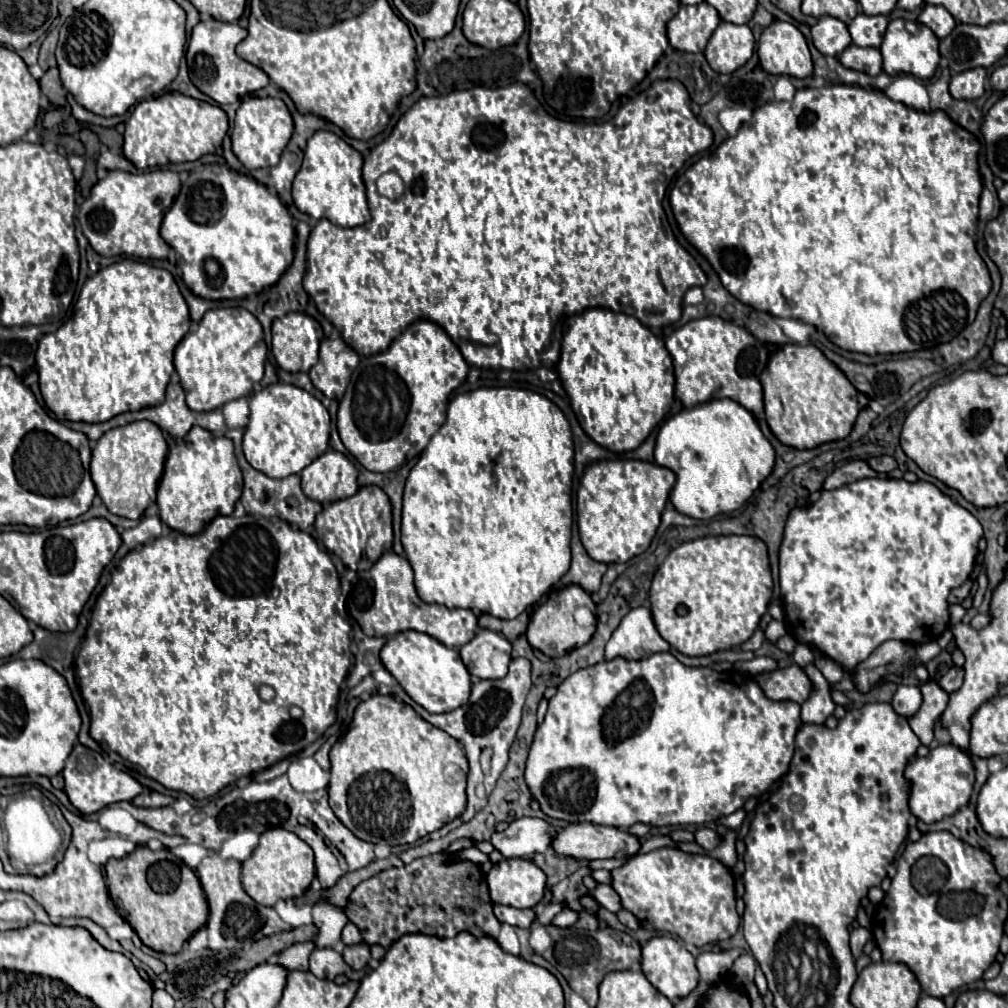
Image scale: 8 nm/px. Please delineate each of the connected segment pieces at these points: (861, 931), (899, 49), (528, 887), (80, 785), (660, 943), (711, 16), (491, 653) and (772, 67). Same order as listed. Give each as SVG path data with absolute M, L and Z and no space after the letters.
M855 928L853 932L851 932L851 952L853 952L853 956L855 958L859 958L861 956L861 952L863 952L863 946L865 946L865 942L871 938L871 932L867 930L867 928Z
M891 20L879 50L881 50L881 56L883 56L883 72L887 72L889 76L913 74L915 78L929 80L935 74L937 64L939 64L939 40L923 24L919 24L919 32L917 34L909 34L905 30L905 22L903 20Z
M505 858L487 874L491 900L513 908L539 904L545 894L545 880L545 872L525 858Z
M81 744L73 746L73 752L69 754L65 768L63 768L63 778L65 778L65 792L69 796L69 802L81 812L81 814L93 814L113 802L123 802L123 800L133 800L143 786L131 778L127 772L115 768L109 764L99 752L89 750Z
M655 936L643 946L641 968L643 968L643 974L647 976L647 980L671 1002L687 996L697 986L697 980L699 980L699 972L695 968L695 958L671 936Z
M707 2L681 6L667 22L669 44L679 52L703 52L719 22L721 18L717 10Z
M479 628L475 638L459 648L469 674L477 678L503 678L511 662L511 644L493 630Z
M773 20L759 38L759 62L767 74L807 78L813 74L813 62L805 36L789 22Z

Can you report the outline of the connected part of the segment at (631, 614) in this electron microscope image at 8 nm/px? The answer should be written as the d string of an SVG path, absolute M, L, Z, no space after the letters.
M633 608L629 610L617 630L611 634L607 646L605 646L605 658L617 658L623 656L627 660L639 660L647 654L655 652L667 652L669 644L661 638L657 632L651 610L649 608Z

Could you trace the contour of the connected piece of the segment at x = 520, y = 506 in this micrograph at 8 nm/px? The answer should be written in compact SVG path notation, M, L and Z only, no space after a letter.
M477 388L457 394L447 408L445 424L435 432L427 448L421 452L417 464L411 468L403 492L403 522L401 542L405 556L415 572L415 588L423 602L437 602L447 608L469 608L491 614L495 618L517 618L525 608L535 604L559 578L569 570L571 552L571 484L573 484L573 436L563 412L545 396L523 388Z

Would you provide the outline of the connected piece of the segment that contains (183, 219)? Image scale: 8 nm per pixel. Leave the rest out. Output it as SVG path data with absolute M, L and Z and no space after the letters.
M209 164L189 174L173 206L165 212L159 234L177 252L177 264L185 284L195 296L207 300L233 300L259 294L273 286L293 262L295 228L287 208L267 186L221 164Z

